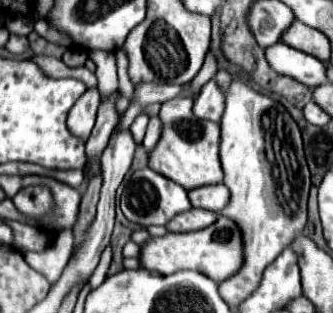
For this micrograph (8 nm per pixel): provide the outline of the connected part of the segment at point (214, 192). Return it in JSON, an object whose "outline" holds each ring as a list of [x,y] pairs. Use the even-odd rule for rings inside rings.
{"outline":[[[224,184],[216,186],[204,186],[204,188],[194,188],[188,192],[188,198],[194,208],[204,208],[204,210],[214,210],[220,214],[220,210],[228,204],[230,192]]]}

